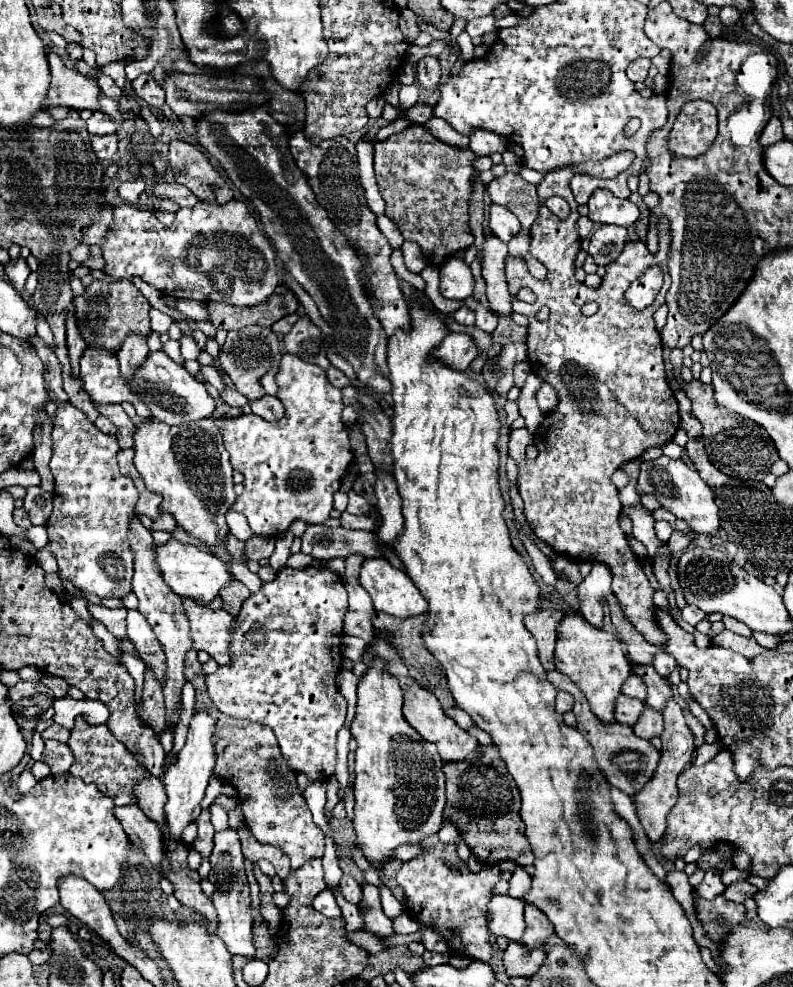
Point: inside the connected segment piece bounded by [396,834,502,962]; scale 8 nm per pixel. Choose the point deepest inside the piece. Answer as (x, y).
(441, 893)

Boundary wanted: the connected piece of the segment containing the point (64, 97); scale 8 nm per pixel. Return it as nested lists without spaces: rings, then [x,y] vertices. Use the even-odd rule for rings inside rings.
[[[54,52],[48,54],[52,72],[50,90],[44,102],[46,106],[70,106],[76,110],[98,110],[100,108],[100,86],[96,76],[82,76],[74,68],[66,68],[62,58]]]

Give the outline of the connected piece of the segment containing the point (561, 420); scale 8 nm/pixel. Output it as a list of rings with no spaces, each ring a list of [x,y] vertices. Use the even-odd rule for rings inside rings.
[[[618,152],[604,162],[586,162],[584,166],[574,166],[574,168],[564,168],[558,170],[556,174],[546,174],[544,180],[538,186],[538,198],[542,200],[538,218],[530,230],[532,242],[530,242],[530,254],[540,260],[548,268],[548,276],[544,280],[536,280],[526,266],[524,258],[512,258],[508,256],[506,262],[506,280],[508,280],[508,290],[512,294],[512,310],[528,316],[528,360],[532,366],[532,372],[542,378],[546,384],[550,384],[558,392],[558,406],[554,412],[546,414],[540,430],[536,432],[536,448],[538,456],[536,460],[526,460],[524,464],[518,466],[518,492],[524,500],[524,512],[526,520],[530,522],[530,528],[534,534],[546,542],[554,552],[564,554],[572,562],[602,562],[612,570],[612,592],[618,598],[618,602],[624,608],[626,618],[644,634],[644,638],[652,644],[660,646],[660,630],[652,626],[652,594],[654,588],[650,586],[646,574],[642,572],[636,554],[630,550],[626,534],[618,526],[618,516],[620,516],[620,500],[618,500],[618,490],[612,484],[610,476],[624,466],[630,460],[640,458],[648,448],[664,446],[670,442],[680,426],[680,414],[678,414],[678,402],[674,400],[674,392],[666,380],[666,370],[664,370],[664,360],[662,360],[662,340],[660,332],[654,326],[652,314],[664,304],[666,290],[670,286],[668,272],[664,272],[664,286],[660,294],[656,296],[654,304],[648,306],[646,310],[634,310],[632,306],[626,304],[624,292],[626,288],[640,278],[650,266],[658,264],[664,268],[664,262],[668,258],[668,250],[660,246],[656,254],[648,252],[646,244],[642,240],[632,240],[624,246],[620,256],[610,262],[606,268],[606,274],[600,282],[598,288],[590,288],[584,282],[578,282],[574,278],[574,258],[580,252],[580,236],[576,232],[576,220],[578,220],[578,204],[574,200],[574,194],[570,190],[570,178],[574,170],[600,176],[600,178],[614,178],[616,174],[624,172],[630,168],[634,160],[634,154],[624,154]],[[550,196],[562,196],[572,212],[566,220],[558,220],[544,204]],[[520,288],[530,288],[536,294],[534,304],[526,304],[516,300],[516,294]],[[586,302],[596,302],[598,312],[594,316],[584,316],[582,306]],[[540,310],[548,310],[548,316],[542,320],[538,318]]]

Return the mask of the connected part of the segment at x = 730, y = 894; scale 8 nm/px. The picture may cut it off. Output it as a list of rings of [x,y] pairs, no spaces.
[[[746,880],[734,882],[724,890],[724,898],[730,900],[730,902],[738,902],[738,904],[742,904],[746,898],[752,898],[756,894],[758,894],[758,888],[752,886],[750,882],[746,882]]]

